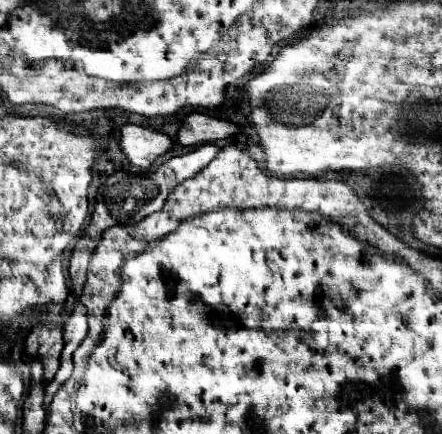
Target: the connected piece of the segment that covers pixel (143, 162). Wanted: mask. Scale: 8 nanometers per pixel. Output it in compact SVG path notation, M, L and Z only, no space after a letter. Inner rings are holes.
M125 124L121 128L119 144L131 164L147 170L159 156L165 156L171 150L173 140L167 134L157 132L153 128Z

